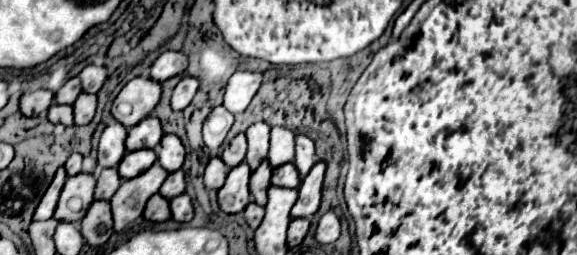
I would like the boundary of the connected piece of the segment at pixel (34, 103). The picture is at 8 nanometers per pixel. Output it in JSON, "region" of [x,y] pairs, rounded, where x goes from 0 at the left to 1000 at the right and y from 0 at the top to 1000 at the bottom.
{"region":[[[59,353],[59,361],[45,361],[35,392],[35,431],[42,455],[66,455],[83,439],[87,408],[90,408],[94,361],[87,353]]]}

